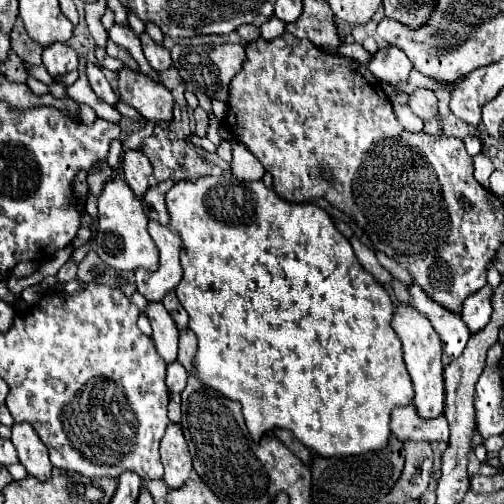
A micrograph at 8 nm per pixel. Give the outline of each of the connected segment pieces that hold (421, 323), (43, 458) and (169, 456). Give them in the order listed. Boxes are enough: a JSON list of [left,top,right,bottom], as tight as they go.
[[391,302,445,418],[11,422,53,482],[161,424,193,488]]

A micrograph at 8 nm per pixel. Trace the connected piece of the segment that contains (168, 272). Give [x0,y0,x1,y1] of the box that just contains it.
[135,220,183,302]

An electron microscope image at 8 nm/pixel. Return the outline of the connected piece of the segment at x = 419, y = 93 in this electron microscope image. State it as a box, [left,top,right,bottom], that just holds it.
[409,88,437,120]

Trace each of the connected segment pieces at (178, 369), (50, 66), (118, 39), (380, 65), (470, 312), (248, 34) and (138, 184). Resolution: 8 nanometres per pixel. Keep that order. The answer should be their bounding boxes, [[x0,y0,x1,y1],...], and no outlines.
[[167,362,187,392],[43,44,79,76],[108,24,161,83],[369,46,413,82],[461,284,493,334],[237,24,261,42],[123,150,153,198]]

